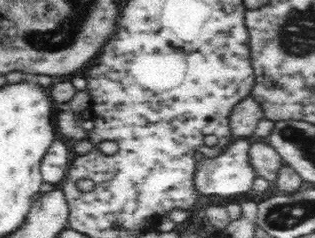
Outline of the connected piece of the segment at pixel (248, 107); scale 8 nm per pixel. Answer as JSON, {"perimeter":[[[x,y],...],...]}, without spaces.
{"perimeter":[[[251,96],[240,101],[231,111],[230,131],[232,135],[245,139],[254,139],[258,122],[264,119],[264,111],[260,103]]]}

